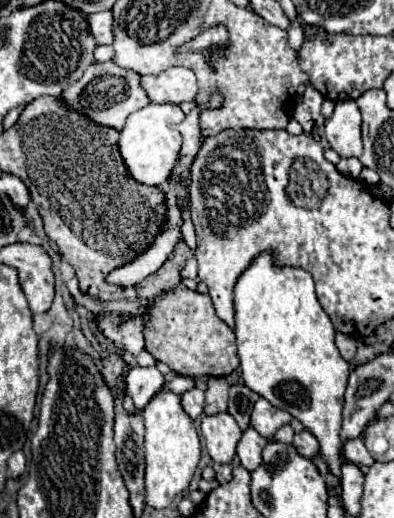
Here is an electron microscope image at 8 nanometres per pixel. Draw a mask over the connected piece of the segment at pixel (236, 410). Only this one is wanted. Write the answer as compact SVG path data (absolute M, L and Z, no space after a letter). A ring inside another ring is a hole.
M231 386L229 390L229 414L235 418L235 422L239 424L241 430L247 430L251 426L251 412L255 402L259 400L259 396L249 390L247 386Z

